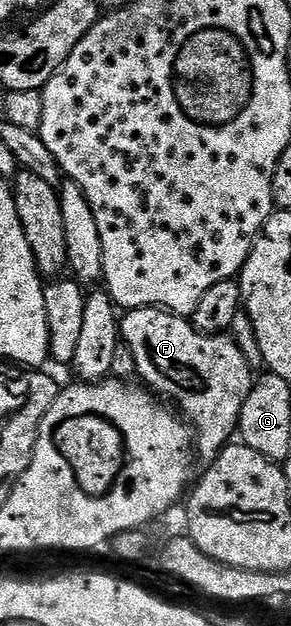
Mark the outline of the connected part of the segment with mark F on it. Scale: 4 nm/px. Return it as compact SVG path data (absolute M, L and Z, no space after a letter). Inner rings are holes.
M138 307L124 312L121 319L121 341L135 355L140 382L145 382L142 384L154 396L162 400L170 399L165 400L170 404L177 403L176 410L195 432L196 454L200 458L202 455L205 461L216 459L218 451L238 434L243 401L247 401L255 382L255 372L247 365L247 357L243 357L243 349L239 349L232 334L205 335L184 315L175 315L160 307Z

